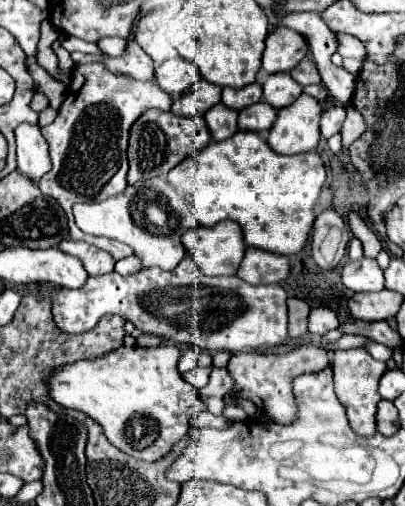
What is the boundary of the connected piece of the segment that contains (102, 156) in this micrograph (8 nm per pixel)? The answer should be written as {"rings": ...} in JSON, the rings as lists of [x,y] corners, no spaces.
{"rings":[[[88,63],[88,65],[76,65],[70,81],[68,95],[58,111],[58,117],[42,129],[42,135],[46,137],[50,145],[50,159],[52,159],[52,171],[42,177],[38,183],[40,191],[54,197],[64,213],[68,215],[68,227],[70,237],[76,241],[92,243],[104,251],[108,251],[116,261],[134,255],[132,247],[118,243],[114,239],[106,237],[94,237],[82,233],[72,217],[72,205],[82,201],[104,201],[112,195],[122,193],[128,173],[128,159],[126,159],[126,147],[128,147],[128,135],[134,121],[148,109],[160,109],[170,111],[172,99],[168,93],[164,93],[156,83],[136,81],[124,75],[114,75],[106,71],[100,63]]]}

